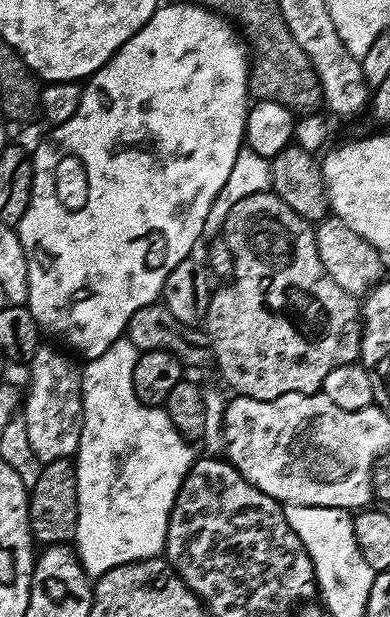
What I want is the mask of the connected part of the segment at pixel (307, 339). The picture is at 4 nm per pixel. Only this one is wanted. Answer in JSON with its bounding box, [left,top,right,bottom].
[205,191,363,399]

